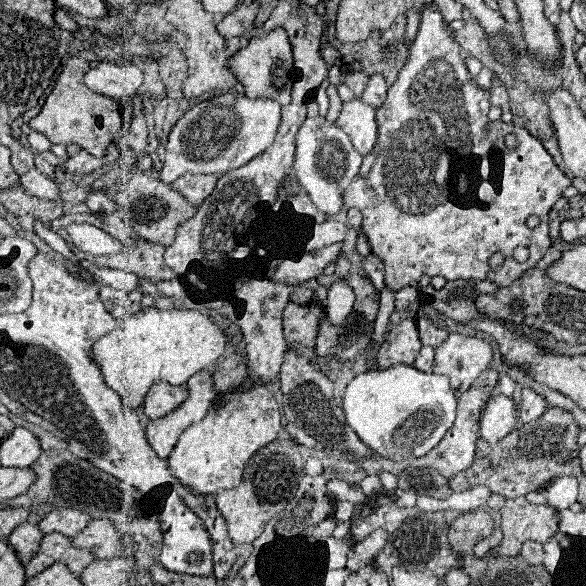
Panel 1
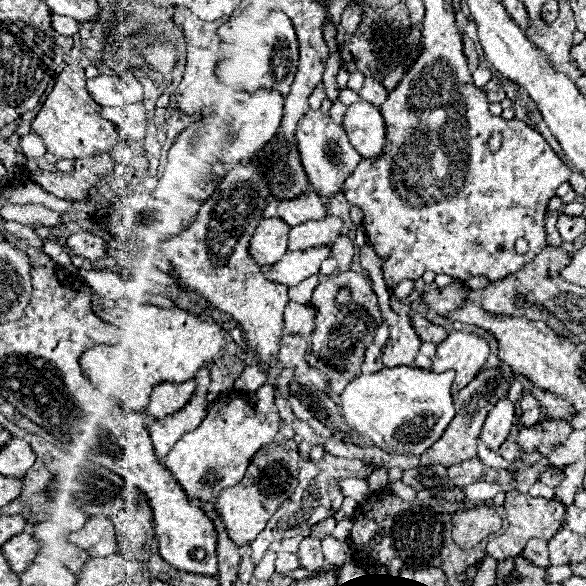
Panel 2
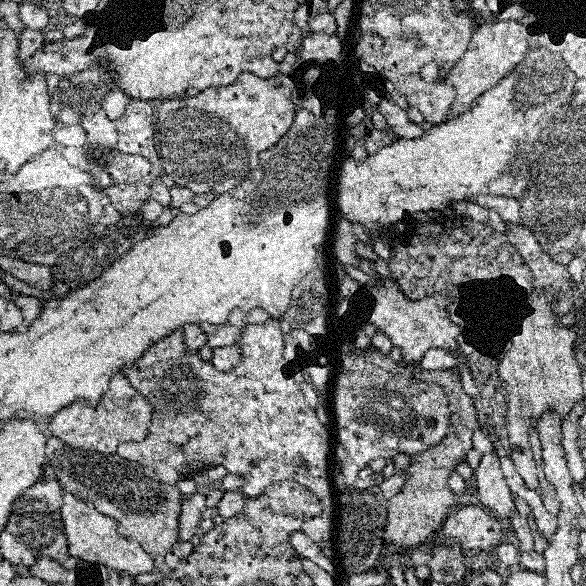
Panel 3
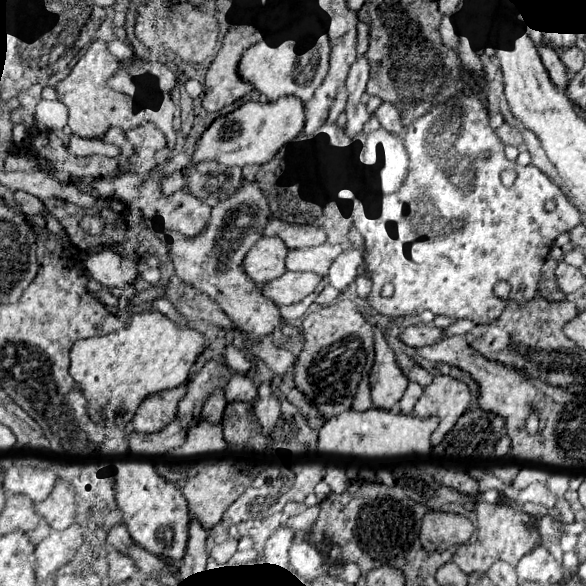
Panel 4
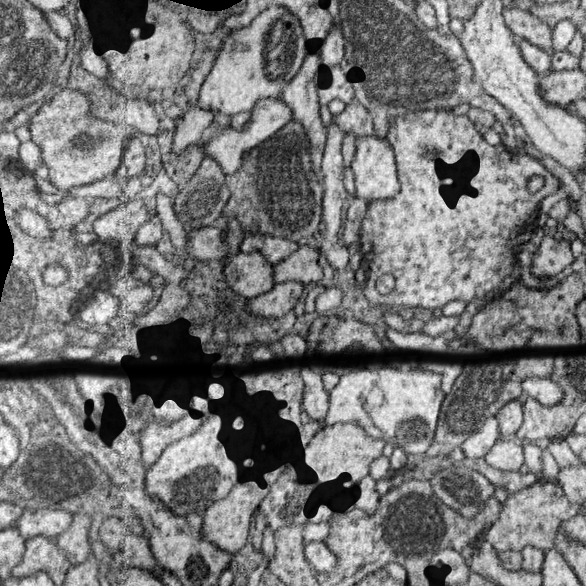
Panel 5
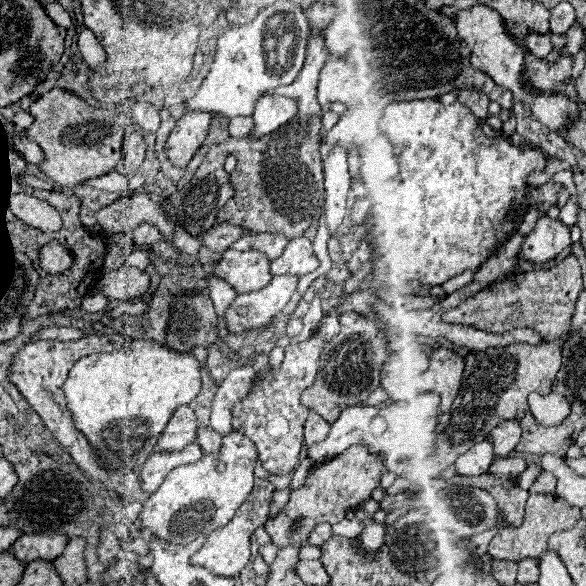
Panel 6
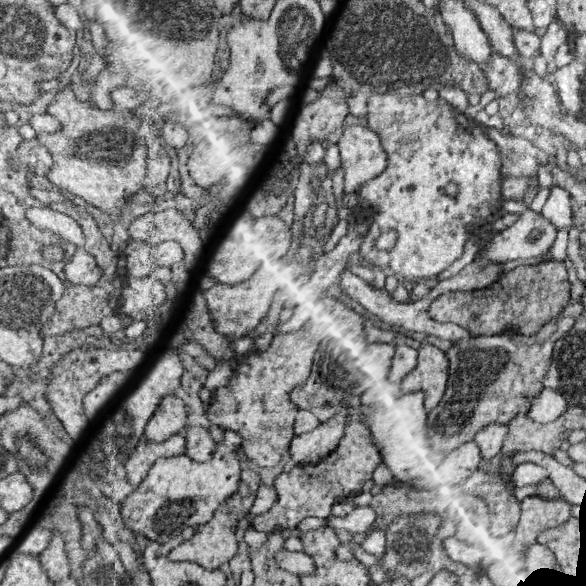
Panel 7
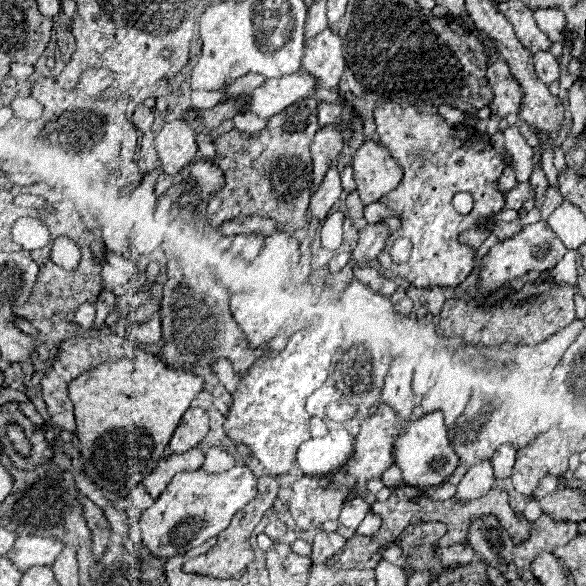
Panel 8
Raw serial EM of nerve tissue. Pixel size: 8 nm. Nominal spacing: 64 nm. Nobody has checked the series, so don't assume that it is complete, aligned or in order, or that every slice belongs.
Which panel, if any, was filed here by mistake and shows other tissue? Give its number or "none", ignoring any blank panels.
3

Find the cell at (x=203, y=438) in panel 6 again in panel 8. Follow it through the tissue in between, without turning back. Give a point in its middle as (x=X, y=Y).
(x=217, y=460)

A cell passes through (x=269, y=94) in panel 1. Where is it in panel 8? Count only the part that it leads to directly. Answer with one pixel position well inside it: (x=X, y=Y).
(x=266, y=35)

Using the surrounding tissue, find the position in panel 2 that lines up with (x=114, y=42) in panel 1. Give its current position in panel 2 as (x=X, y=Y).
(x=112, y=48)

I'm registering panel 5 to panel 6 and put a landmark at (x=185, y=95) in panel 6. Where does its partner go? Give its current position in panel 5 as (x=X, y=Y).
(x=184, y=98)

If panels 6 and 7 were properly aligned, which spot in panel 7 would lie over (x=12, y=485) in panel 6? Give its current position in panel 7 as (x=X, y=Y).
(x=31, y=495)

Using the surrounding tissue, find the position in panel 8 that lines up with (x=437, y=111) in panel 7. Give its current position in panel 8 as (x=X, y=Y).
(x=448, y=122)

